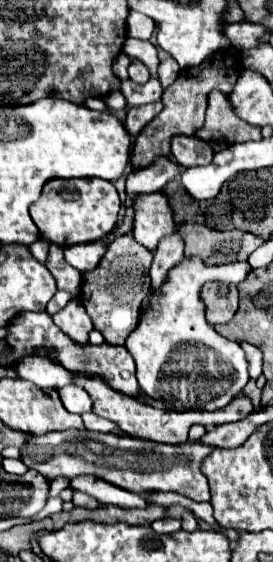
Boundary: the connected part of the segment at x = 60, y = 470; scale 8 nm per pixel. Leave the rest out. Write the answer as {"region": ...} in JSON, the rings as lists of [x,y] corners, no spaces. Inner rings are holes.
{"region":[[[67,429],[59,433],[33,435],[21,449],[21,461],[39,471],[49,481],[55,477],[79,477],[95,475],[131,493],[147,491],[177,491],[193,501],[209,501],[209,485],[201,481],[201,459],[213,451],[209,445],[201,443],[181,443],[165,445],[133,437],[121,437],[115,433],[93,433],[87,429]]]}

